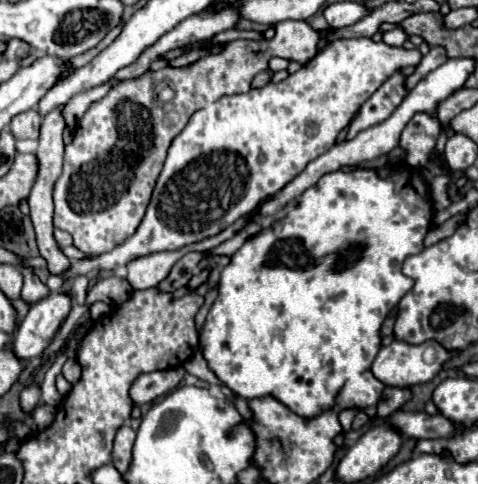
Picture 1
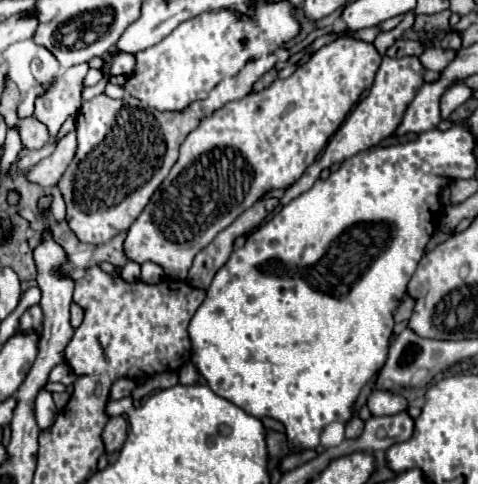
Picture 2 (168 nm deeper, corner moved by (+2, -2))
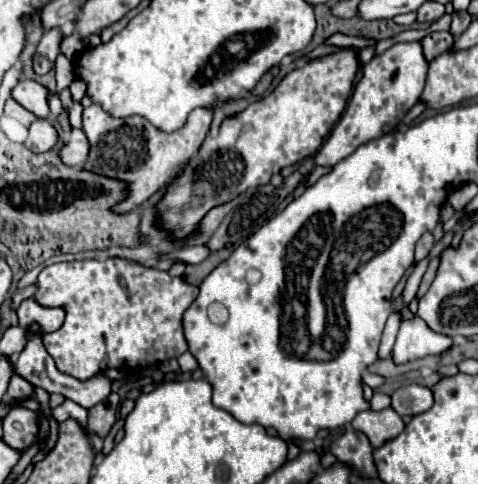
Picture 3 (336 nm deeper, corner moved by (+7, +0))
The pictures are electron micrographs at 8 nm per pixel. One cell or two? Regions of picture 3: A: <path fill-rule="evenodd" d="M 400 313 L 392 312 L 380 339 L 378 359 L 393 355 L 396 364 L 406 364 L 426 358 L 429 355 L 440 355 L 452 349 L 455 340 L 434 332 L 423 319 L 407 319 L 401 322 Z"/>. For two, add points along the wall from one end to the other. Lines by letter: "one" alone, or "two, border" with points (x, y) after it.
A: two, border (401, 322), (391, 350), (392, 354)

